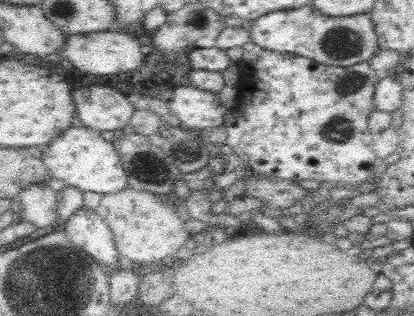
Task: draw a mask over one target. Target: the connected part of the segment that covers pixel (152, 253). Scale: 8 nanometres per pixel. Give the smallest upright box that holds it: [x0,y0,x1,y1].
[96,186,191,268]

